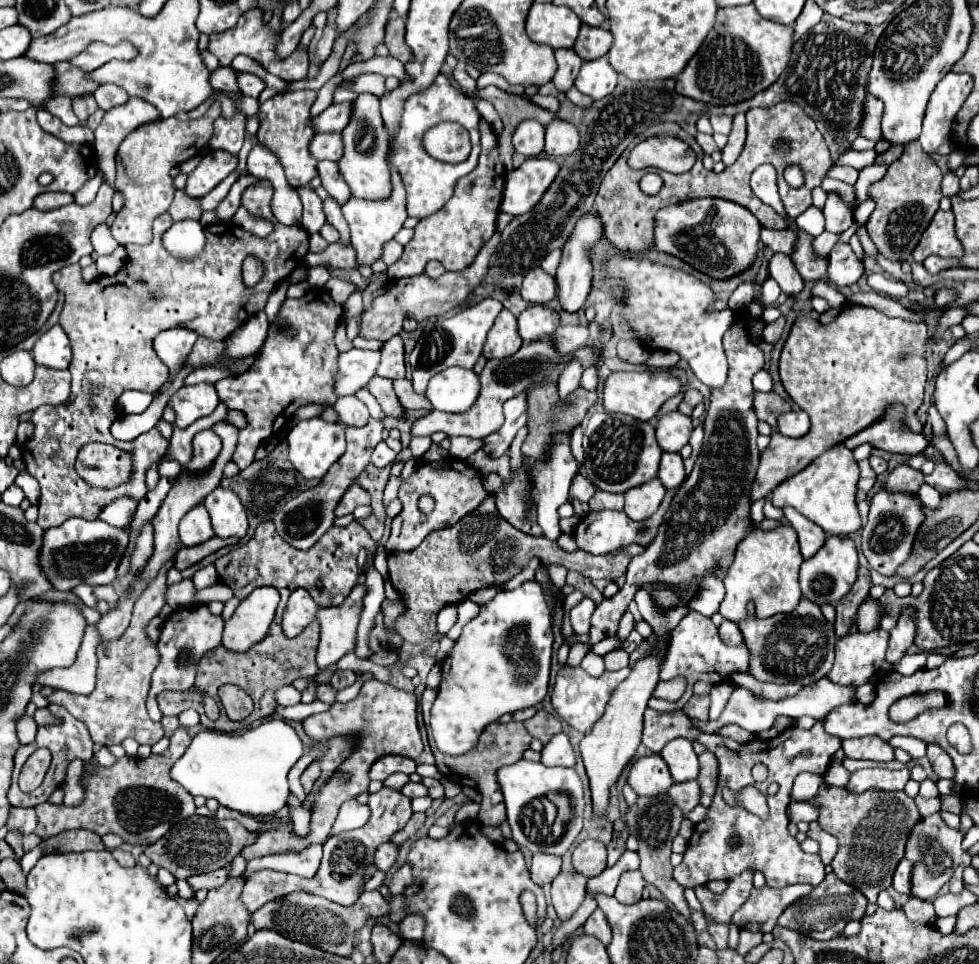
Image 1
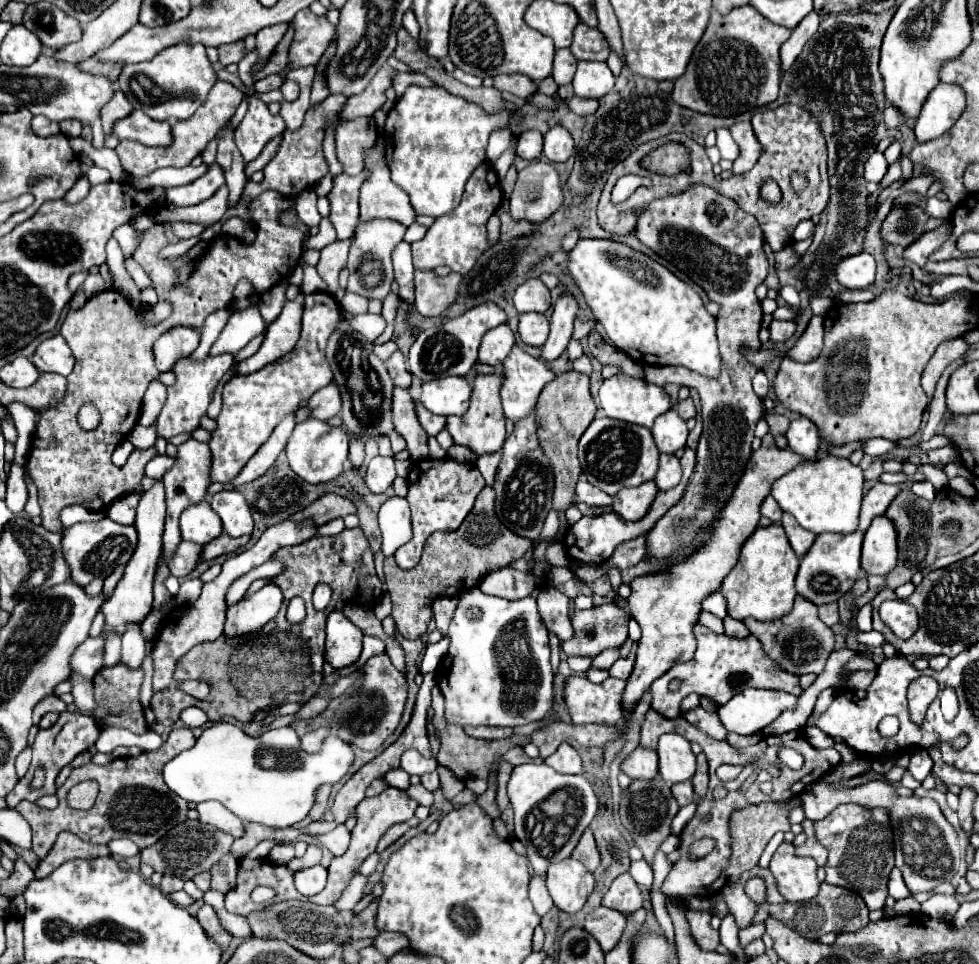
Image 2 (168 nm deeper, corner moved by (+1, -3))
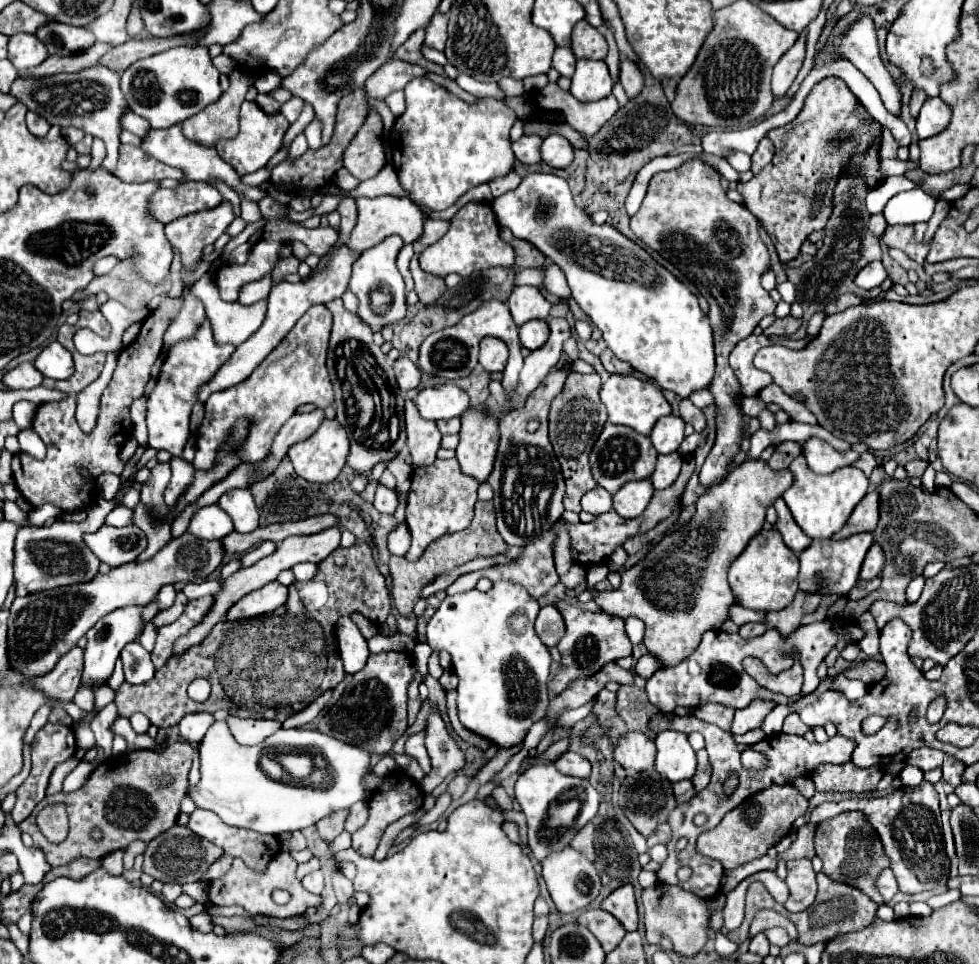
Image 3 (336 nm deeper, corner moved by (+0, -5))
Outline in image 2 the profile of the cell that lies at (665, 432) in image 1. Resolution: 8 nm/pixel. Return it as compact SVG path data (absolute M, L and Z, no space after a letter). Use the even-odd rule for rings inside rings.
M670 409L656 419L652 427L652 435L654 435L656 447L662 453L676 453L686 445L688 427L686 427L686 421L680 419L674 409Z

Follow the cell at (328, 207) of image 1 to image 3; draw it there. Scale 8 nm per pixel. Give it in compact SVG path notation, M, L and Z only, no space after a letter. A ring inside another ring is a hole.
M341 299L329 301L327 309L333 315L327 369L335 389L337 421L347 429L351 441L347 465L353 469L353 475L367 475L377 463L387 465L405 447L405 393L397 387L387 357L373 343L373 333L369 327L365 327L355 313L349 313ZM337 347L339 351L335 351Z

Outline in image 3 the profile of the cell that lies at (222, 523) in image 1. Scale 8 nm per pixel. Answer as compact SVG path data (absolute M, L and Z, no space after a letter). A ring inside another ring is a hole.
M249 489L227 491L225 495L221 495L219 505L233 519L235 531L251 533L253 529L259 527L259 513L257 513L257 507L255 507L255 501Z

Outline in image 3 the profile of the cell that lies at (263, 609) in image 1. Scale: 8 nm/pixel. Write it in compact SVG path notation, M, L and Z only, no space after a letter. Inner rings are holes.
M271 581L261 589L255 589L247 593L243 599L239 599L229 611L227 619L251 619L263 613L271 613L277 607L281 607L287 601L287 587L279 581Z

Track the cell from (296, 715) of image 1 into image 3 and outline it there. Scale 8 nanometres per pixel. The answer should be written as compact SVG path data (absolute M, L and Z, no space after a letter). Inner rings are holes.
M193 713L193 715L187 715L179 723L181 737L185 741L189 741L189 743L199 743L203 739L203 735L207 733L207 729L211 727L213 721L215 719L209 713Z

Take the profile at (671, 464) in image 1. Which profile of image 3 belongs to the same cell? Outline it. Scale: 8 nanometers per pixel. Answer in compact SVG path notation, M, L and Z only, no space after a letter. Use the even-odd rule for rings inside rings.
M669 453L667 455L659 454L657 457L657 467L651 475L651 483L655 489L667 489L669 485L673 485L673 481L677 479L679 471L681 471L681 455L679 453Z

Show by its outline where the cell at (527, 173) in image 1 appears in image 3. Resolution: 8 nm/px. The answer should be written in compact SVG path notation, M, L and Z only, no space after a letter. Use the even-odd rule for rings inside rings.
M529 173L517 189L493 199L491 207L501 227L507 227L517 239L529 241L545 255L545 259L561 267L569 281L571 297L591 317L593 325L601 329L607 347L615 353L617 359L655 381L661 389L677 393L681 399L689 397L693 391L711 387L715 373L713 335L697 297L677 277L661 267L643 247L627 239L613 225L595 225L591 215L575 205L565 179L551 173ZM559 231L563 237L555 239L555 233Z

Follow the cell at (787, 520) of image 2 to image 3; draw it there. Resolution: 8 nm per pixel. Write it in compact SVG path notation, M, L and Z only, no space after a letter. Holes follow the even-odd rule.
M781 497L775 499L773 507L777 509L777 523L775 523L775 529L779 531L781 527L781 537L785 541L787 547L791 547L795 553L801 553L805 547L809 547L811 539L799 529L799 525L795 523L789 507L785 505L785 501Z

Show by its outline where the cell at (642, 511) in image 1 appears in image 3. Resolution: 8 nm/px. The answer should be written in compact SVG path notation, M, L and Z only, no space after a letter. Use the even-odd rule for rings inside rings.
M631 481L625 483L615 495L613 495L613 509L621 517L639 517L645 507L649 505L649 499L653 495L651 481Z

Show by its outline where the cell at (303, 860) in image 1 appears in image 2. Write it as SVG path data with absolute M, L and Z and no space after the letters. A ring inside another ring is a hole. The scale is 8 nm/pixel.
M322 865L300 869L294 873L294 883L302 895L316 895L326 885L326 869Z

